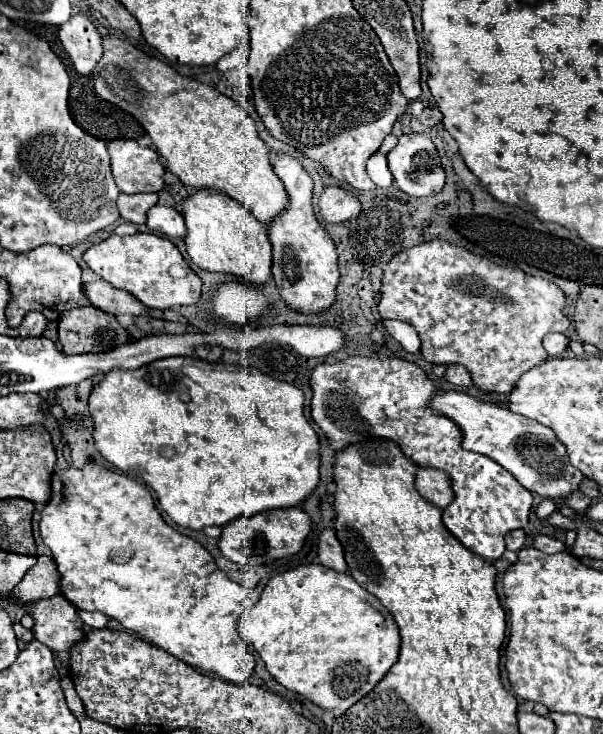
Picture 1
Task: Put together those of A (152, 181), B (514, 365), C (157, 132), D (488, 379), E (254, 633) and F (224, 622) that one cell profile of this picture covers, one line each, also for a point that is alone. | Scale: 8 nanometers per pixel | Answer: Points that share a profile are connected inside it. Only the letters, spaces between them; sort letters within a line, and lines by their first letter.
A
B D
C
E
F

